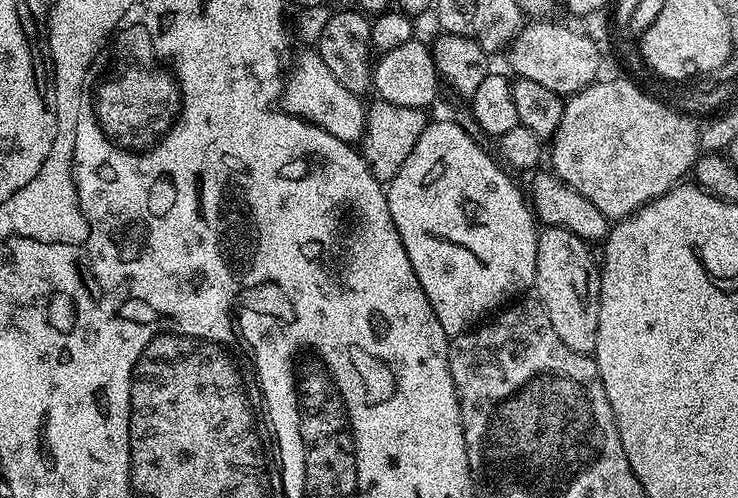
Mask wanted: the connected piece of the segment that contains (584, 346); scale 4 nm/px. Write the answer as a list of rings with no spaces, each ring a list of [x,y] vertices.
[[[545,227],[536,237],[538,254],[536,255],[535,299],[543,308],[546,318],[550,318],[550,326],[554,326],[554,334],[570,346],[570,350],[592,354],[598,342],[598,310],[600,309],[600,274],[592,272],[592,256],[588,253],[589,245],[578,234],[572,234],[565,228]]]

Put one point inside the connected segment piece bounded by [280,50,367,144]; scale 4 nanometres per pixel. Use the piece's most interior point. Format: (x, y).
(315, 95)

